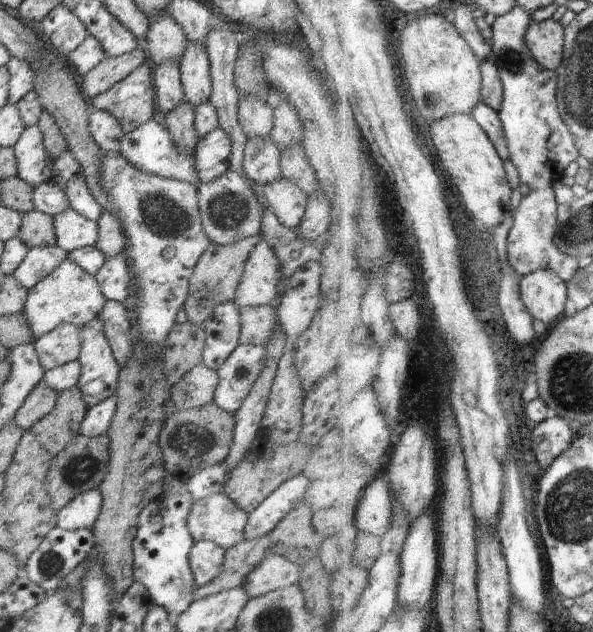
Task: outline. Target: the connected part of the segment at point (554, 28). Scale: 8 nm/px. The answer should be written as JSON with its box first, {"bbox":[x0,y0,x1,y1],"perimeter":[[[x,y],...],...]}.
{"bbox":[527,20,567,71],"perimeter":[[[559,20],[533,22],[527,36],[536,60],[548,68],[557,71],[565,59],[567,27]]]}

